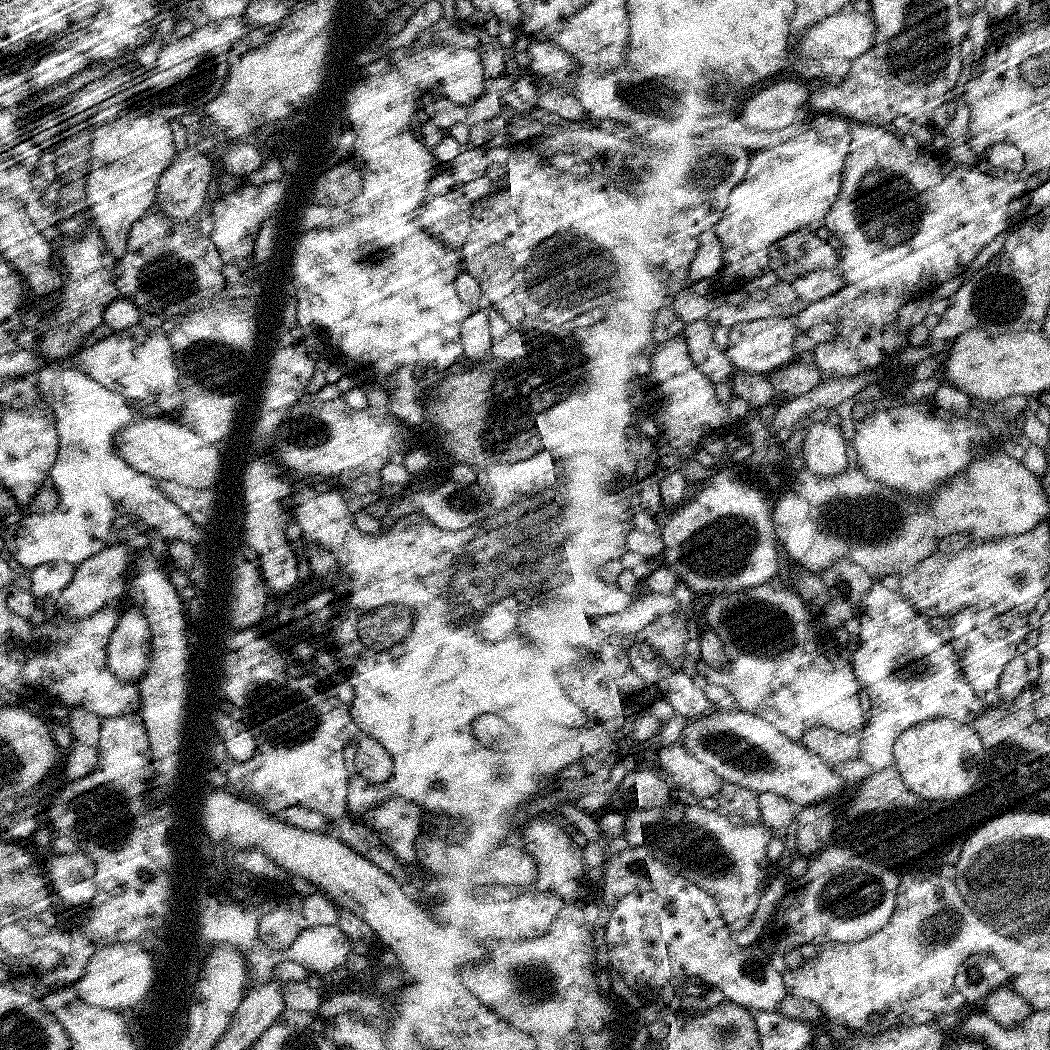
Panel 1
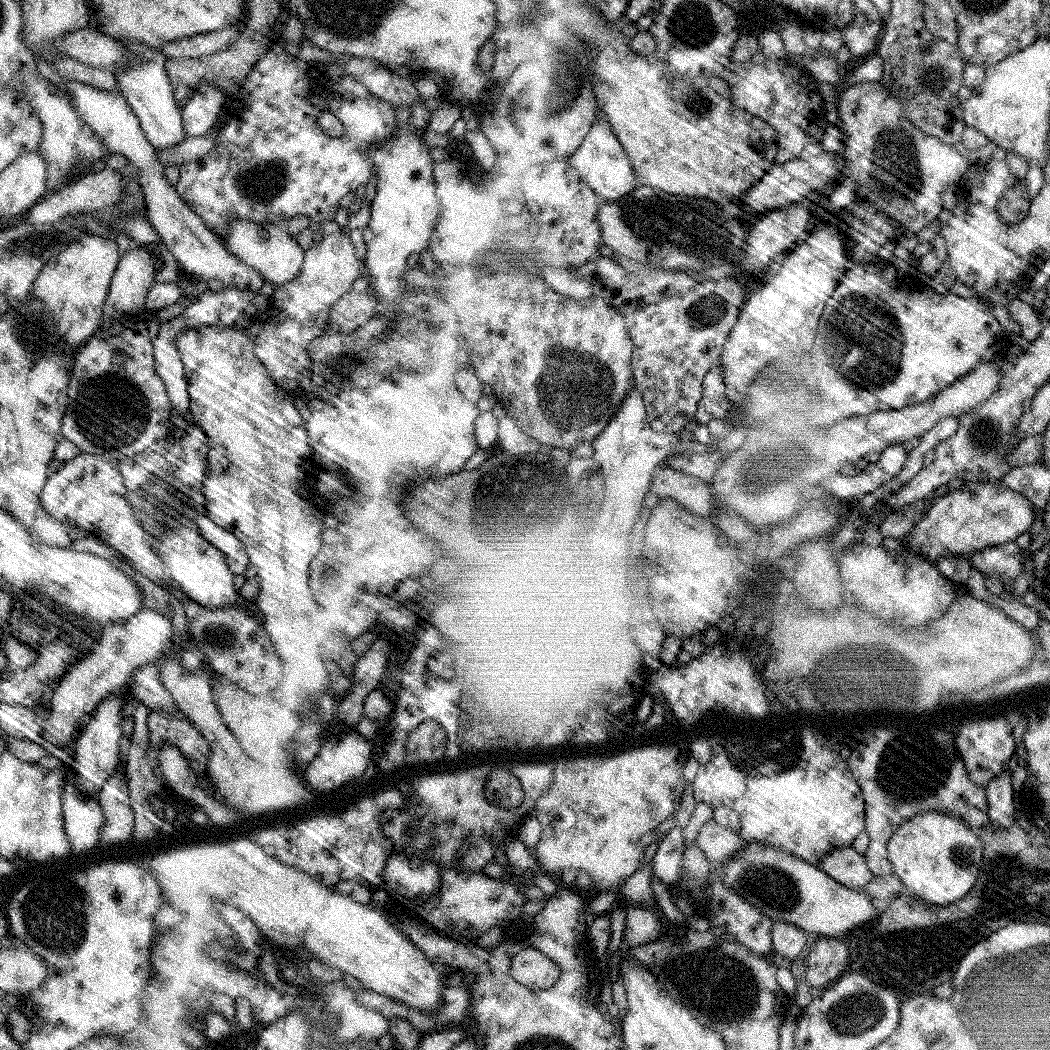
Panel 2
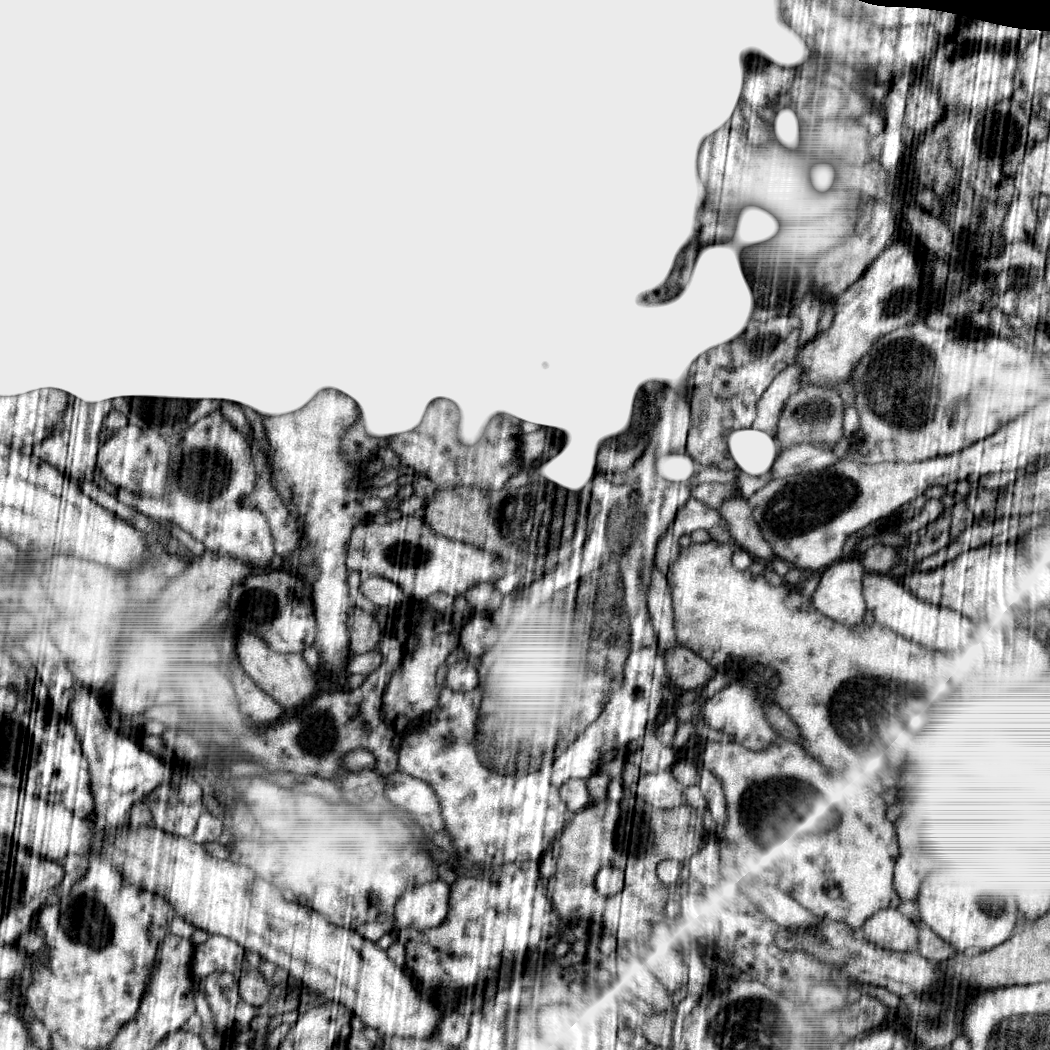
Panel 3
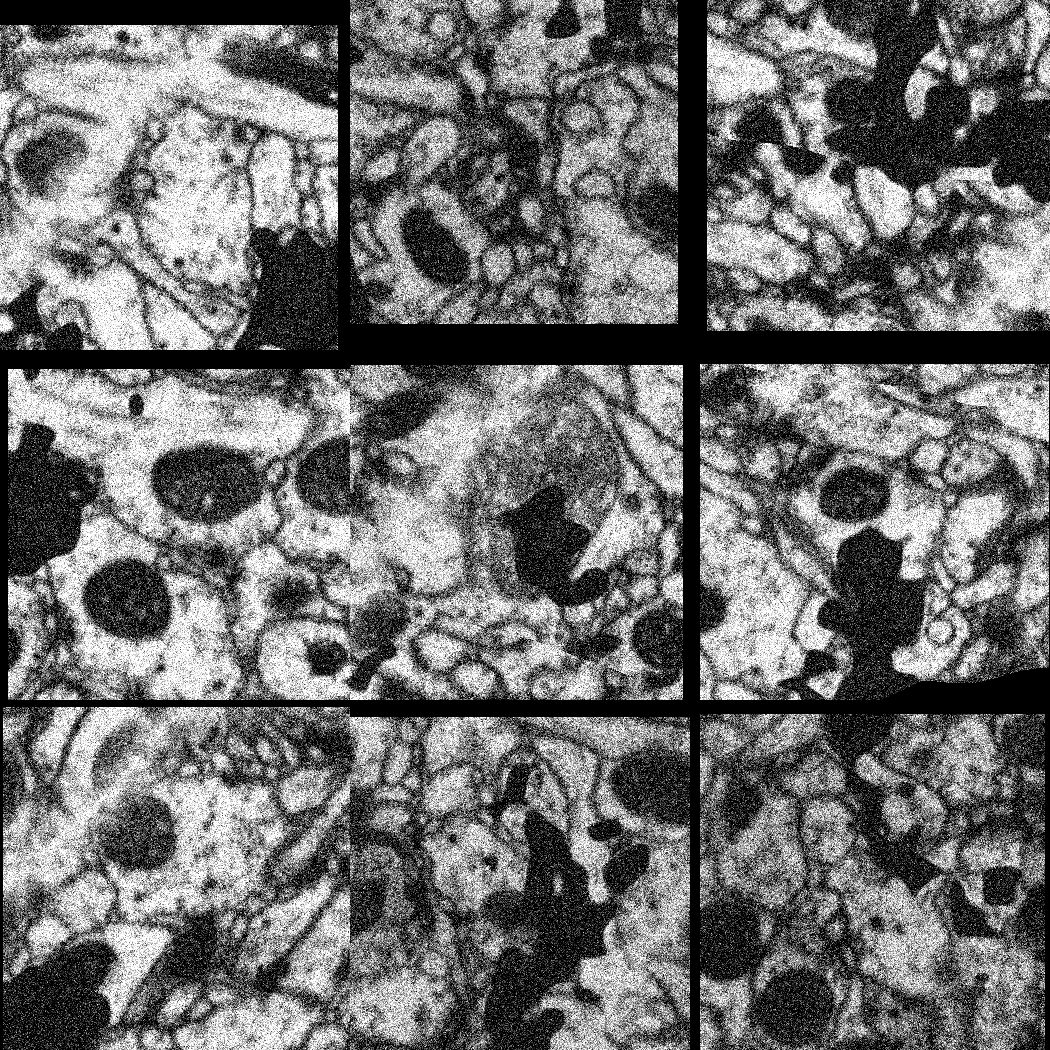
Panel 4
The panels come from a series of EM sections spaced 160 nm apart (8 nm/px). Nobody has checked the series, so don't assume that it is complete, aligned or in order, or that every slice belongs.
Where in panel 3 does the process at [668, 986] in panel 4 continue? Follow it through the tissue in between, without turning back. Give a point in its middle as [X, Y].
[736, 511]

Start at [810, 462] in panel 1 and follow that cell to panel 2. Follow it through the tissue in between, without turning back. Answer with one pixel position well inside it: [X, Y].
[815, 579]

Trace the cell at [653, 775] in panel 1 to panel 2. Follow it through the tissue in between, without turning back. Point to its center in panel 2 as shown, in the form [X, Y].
[642, 927]

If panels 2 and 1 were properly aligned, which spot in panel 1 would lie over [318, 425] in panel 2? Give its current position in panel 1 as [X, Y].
[312, 289]

